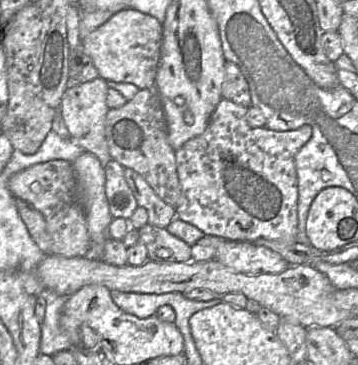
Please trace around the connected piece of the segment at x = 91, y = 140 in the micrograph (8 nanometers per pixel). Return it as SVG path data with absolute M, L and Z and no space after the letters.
M101 77L68 87L63 94L59 108L70 138L85 151L95 155L103 165L111 160L105 135L105 120L109 110L106 103L108 89L107 81Z

